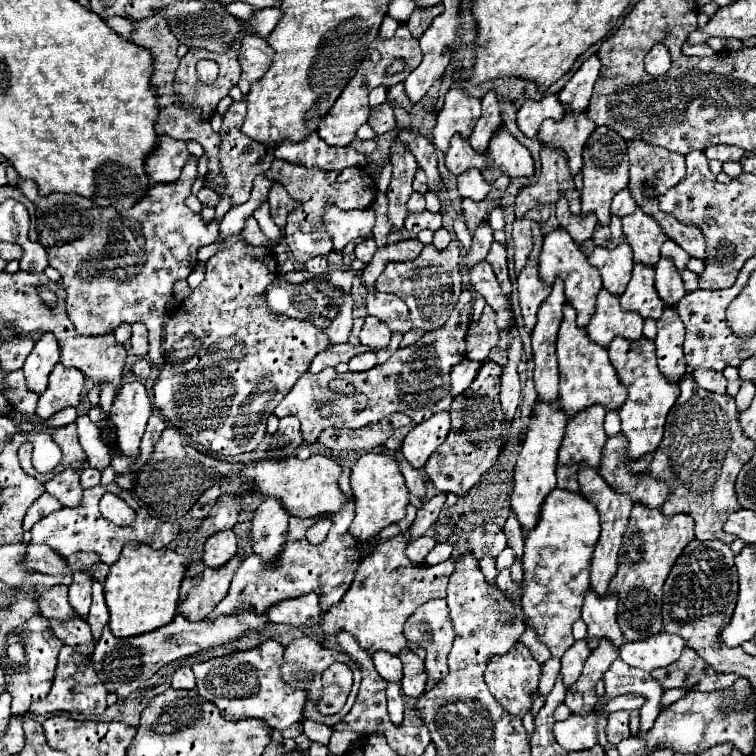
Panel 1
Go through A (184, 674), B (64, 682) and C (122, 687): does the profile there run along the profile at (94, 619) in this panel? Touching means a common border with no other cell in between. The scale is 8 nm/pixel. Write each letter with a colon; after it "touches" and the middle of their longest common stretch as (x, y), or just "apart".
A: apart
B: apart
C: touches (101, 633)

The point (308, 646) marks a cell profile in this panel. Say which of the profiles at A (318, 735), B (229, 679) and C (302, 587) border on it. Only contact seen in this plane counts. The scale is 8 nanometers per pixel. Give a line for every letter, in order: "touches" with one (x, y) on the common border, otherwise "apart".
A: touches (319, 722)
B: touches (292, 686)
C: apart

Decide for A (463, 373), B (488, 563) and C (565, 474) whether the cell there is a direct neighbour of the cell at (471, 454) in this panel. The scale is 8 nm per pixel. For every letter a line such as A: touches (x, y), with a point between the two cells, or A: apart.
A: touches (471, 382)
B: apart
C: apart

